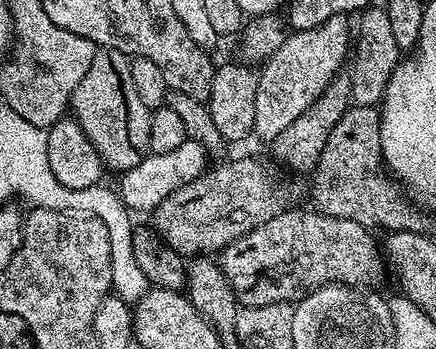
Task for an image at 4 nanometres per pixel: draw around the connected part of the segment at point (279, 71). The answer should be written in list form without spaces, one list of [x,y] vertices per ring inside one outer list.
[[[335,16],[311,30],[290,32],[281,49],[264,62],[257,78],[253,132],[265,143],[272,143],[279,131],[287,131],[287,127],[291,127],[291,123],[295,123],[295,119],[299,119],[342,72],[344,65],[341,64],[344,61],[346,64],[351,53],[351,25],[345,21],[348,20],[344,16]]]

